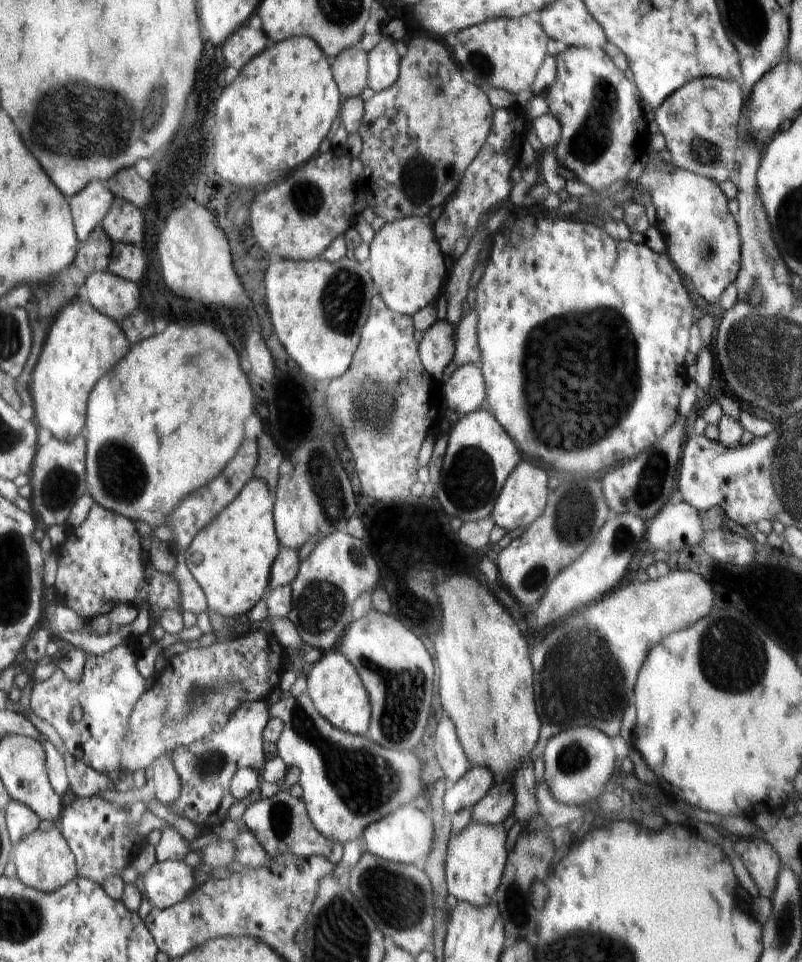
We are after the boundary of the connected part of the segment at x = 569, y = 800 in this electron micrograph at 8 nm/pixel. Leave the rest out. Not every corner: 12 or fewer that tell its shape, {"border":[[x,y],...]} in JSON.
{"border":[[574,727],[552,736],[543,779],[586,805],[616,771],[612,740]]}

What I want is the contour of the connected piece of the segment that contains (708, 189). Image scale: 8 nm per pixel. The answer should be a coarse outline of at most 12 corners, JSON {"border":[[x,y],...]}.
{"border":[[662,170],[650,194],[676,270],[719,302],[741,267],[741,238],[718,183]]}

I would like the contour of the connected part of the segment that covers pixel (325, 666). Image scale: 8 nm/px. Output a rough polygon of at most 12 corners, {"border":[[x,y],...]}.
{"border":[[337,650],[305,677],[318,713],[340,731],[368,737],[368,692]]}

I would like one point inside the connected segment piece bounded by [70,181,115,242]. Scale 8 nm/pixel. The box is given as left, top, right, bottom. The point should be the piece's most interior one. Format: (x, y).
(90, 207)

